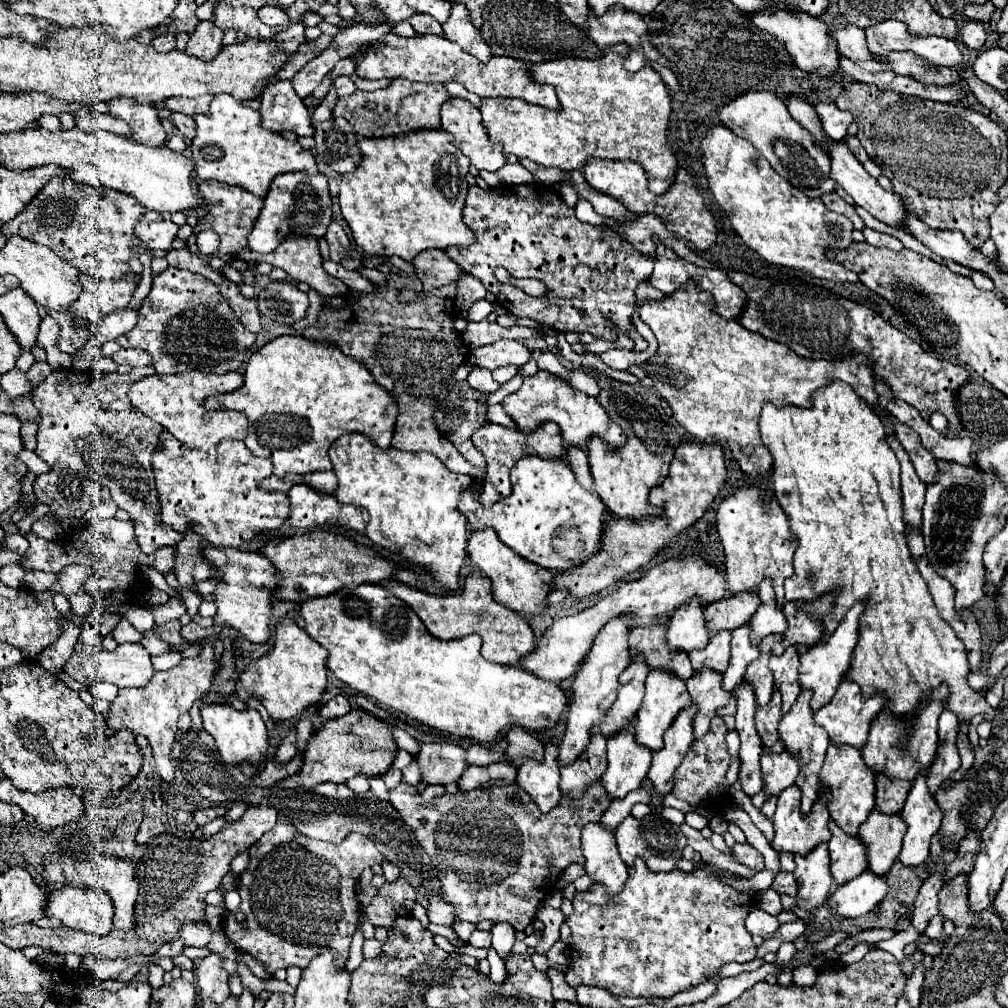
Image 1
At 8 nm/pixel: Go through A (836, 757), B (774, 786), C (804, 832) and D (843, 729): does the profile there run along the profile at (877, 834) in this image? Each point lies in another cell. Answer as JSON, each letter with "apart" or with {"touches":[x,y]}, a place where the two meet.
{"A":{"touches":[864,821]},"B":"apart","C":"apart","D":"apart"}

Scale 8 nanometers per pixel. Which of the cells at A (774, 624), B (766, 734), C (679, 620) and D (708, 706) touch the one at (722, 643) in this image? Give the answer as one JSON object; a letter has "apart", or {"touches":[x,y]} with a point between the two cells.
{"A":"apart","B":"apart","C":{"touches":[701,649]},"D":{"touches":[709,671]}}

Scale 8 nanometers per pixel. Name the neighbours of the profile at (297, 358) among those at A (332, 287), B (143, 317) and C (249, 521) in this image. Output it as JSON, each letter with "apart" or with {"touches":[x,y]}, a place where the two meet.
{"A":"apart","B":{"touches":[245,362]},"C":{"touches":[259,456]}}

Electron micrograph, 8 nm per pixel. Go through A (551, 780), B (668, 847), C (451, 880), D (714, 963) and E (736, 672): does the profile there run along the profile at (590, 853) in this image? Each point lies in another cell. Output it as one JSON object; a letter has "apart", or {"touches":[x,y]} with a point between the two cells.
{"A":"apart","B":{"touches":[618,851]},"C":{"touches":[580,839]},"D":{"touches":[619,892]},"E":"apart"}

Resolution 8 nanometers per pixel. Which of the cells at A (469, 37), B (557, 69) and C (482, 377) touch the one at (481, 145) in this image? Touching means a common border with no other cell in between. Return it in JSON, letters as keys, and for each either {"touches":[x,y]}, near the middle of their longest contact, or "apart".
{"A":"apart","B":{"touches":[488,135]},"C":"apart"}

